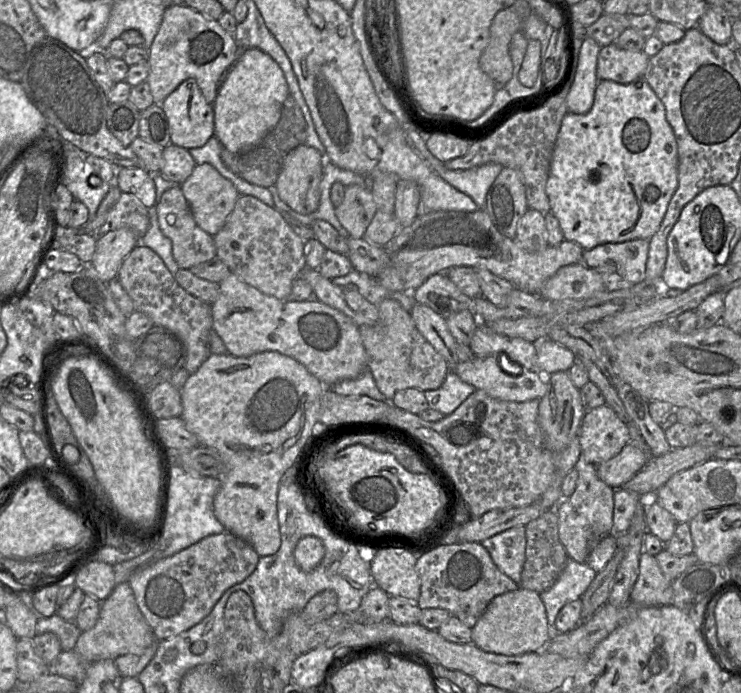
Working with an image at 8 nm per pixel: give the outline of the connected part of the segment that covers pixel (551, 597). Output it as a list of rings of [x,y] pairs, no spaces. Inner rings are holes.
[[[569,558],[553,586],[540,593],[540,598],[546,609],[548,624],[552,630],[562,607],[580,599],[596,574],[587,563],[580,563]]]

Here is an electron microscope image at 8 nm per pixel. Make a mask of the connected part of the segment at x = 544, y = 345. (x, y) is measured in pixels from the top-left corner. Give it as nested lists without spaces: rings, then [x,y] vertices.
[[[542,339],[537,343],[535,370],[543,376],[557,371],[568,371],[576,361],[576,356],[570,349],[551,339]]]

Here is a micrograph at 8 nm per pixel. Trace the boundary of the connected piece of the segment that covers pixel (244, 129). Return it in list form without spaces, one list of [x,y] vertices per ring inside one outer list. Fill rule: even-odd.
[[[258,48],[240,50],[237,60],[221,81],[213,102],[214,136],[223,148],[233,153],[241,153],[256,147],[277,124],[288,95],[290,93],[284,73],[267,53]]]

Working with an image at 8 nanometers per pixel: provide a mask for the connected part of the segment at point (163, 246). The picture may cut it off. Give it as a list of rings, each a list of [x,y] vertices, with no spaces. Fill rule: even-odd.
[[[156,206],[148,208],[149,228],[147,232],[138,239],[139,246],[147,246],[152,249],[165,263],[171,274],[176,274],[180,269],[172,255],[172,242],[166,237],[158,223]]]

